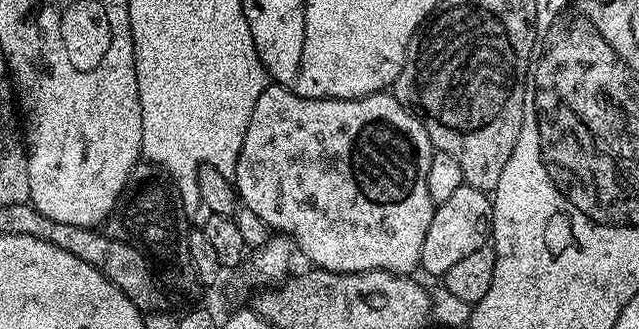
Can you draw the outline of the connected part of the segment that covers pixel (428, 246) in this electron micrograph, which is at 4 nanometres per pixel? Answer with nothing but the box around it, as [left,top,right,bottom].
[419,185,491,277]

